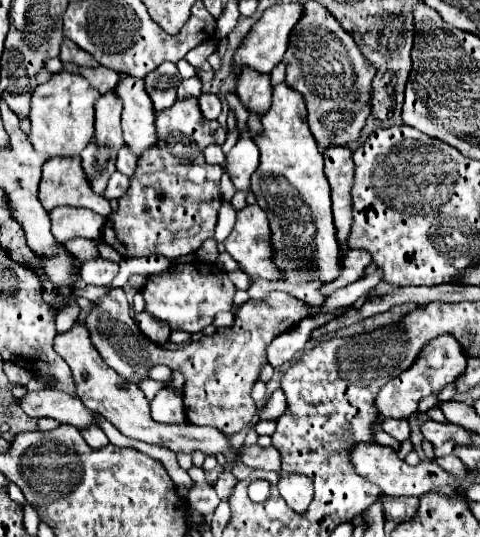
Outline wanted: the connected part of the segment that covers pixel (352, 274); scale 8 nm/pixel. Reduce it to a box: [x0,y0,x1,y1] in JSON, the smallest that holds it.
[321,249,371,296]

